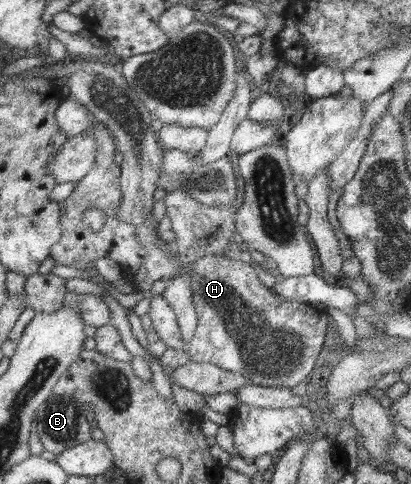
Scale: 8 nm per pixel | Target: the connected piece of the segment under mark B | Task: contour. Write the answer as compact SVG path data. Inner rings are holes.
M54 395L46 399L46 402L36 411L36 433L44 445L44 450L56 456L70 447L91 439L90 421L87 419L89 408L78 402L72 395Z

